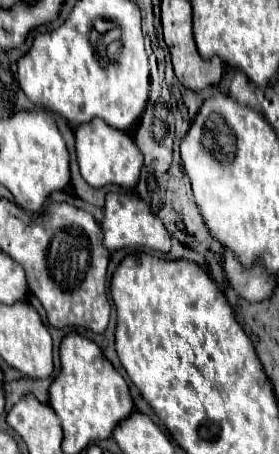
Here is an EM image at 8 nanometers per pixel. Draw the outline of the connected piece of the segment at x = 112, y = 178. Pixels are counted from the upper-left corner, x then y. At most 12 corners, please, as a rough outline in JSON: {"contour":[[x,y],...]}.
{"contour":[[101,119],[75,129],[89,187],[139,181],[135,141]]}

